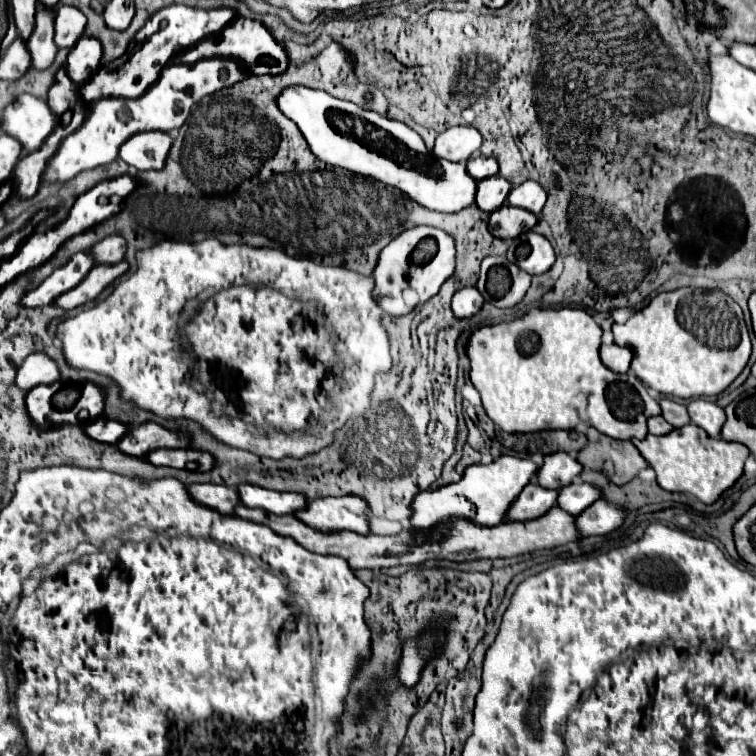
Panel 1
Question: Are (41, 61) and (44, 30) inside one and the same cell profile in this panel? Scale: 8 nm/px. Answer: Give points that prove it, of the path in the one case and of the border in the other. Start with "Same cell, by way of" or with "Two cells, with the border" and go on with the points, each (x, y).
Same cell, by way of (47, 44)

